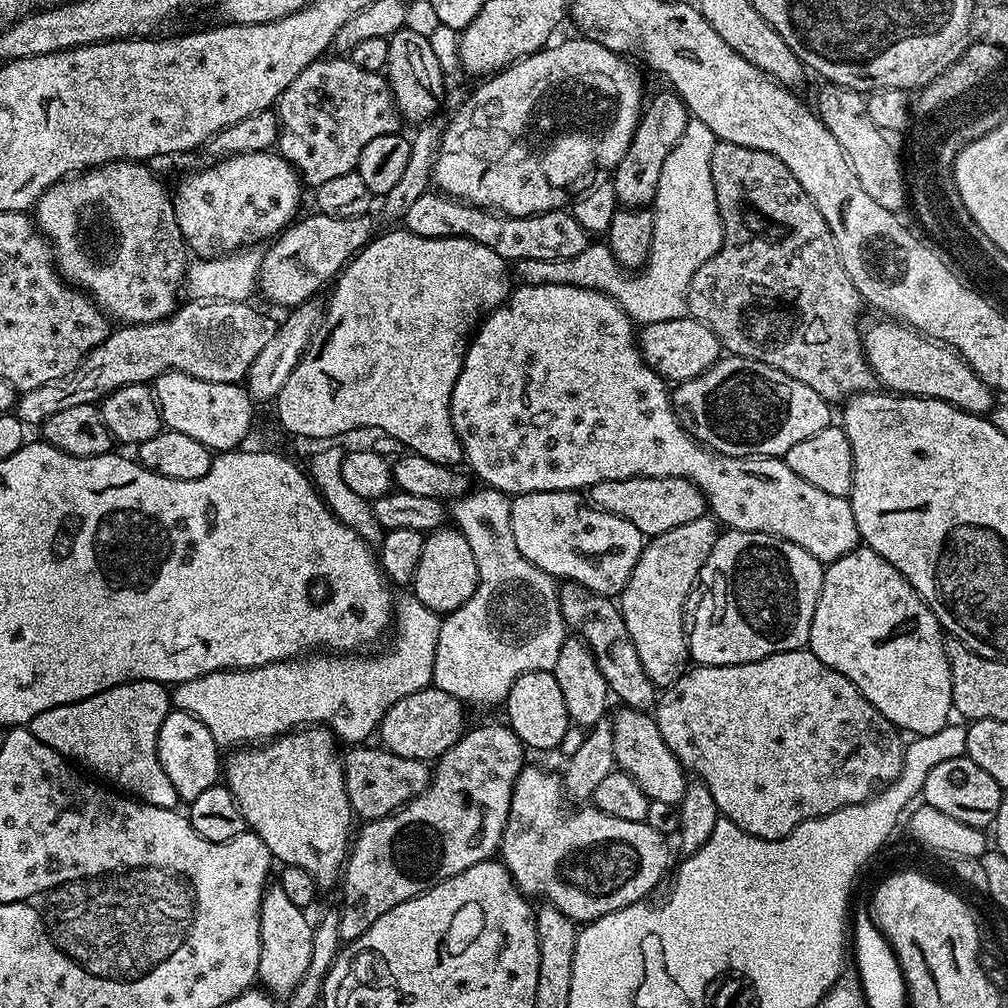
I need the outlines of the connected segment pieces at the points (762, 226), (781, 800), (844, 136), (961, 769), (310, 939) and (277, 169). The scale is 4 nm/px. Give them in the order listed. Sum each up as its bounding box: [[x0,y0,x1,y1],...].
[[688,140,877,402],[654,647,906,842],[814,82,906,213],[922,754,1002,830],[256,882,314,997],[172,151,300,258]]

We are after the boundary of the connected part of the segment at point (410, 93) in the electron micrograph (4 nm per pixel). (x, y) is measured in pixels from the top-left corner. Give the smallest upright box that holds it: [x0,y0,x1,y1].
[386,27,446,126]

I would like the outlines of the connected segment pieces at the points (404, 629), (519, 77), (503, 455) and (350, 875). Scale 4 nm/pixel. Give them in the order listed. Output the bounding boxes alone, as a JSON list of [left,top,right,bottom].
[[170,590,441,750],[432,39,646,216],[452,283,861,566],[338,723,526,941]]

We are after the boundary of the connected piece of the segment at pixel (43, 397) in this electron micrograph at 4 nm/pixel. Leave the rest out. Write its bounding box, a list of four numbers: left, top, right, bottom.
[14,299,277,426]

